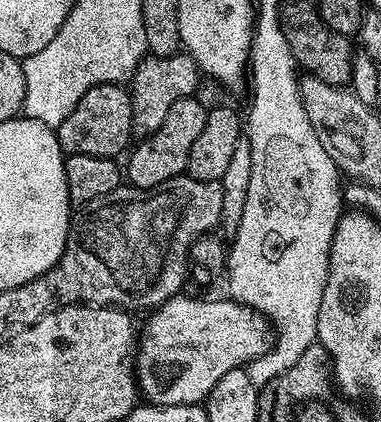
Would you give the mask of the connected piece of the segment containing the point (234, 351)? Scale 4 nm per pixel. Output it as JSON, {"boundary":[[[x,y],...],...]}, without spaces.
{"boundary":[[[176,296],[165,300],[160,306],[155,307],[146,315],[147,323],[142,323],[141,333],[137,338],[137,353],[135,355],[135,377],[139,384],[139,393],[150,405],[153,406],[194,406],[202,403],[209,396],[209,392],[213,388],[213,384],[217,384],[217,380],[221,380],[221,376],[225,376],[225,372],[233,372],[234,370],[246,367],[247,363],[252,362],[254,358],[259,358],[266,350],[270,350],[273,345],[273,327],[268,322],[267,317],[261,312],[257,312],[253,308],[249,308],[245,304],[232,300],[230,297],[211,298],[206,302],[203,298],[183,298],[184,296]]]}

